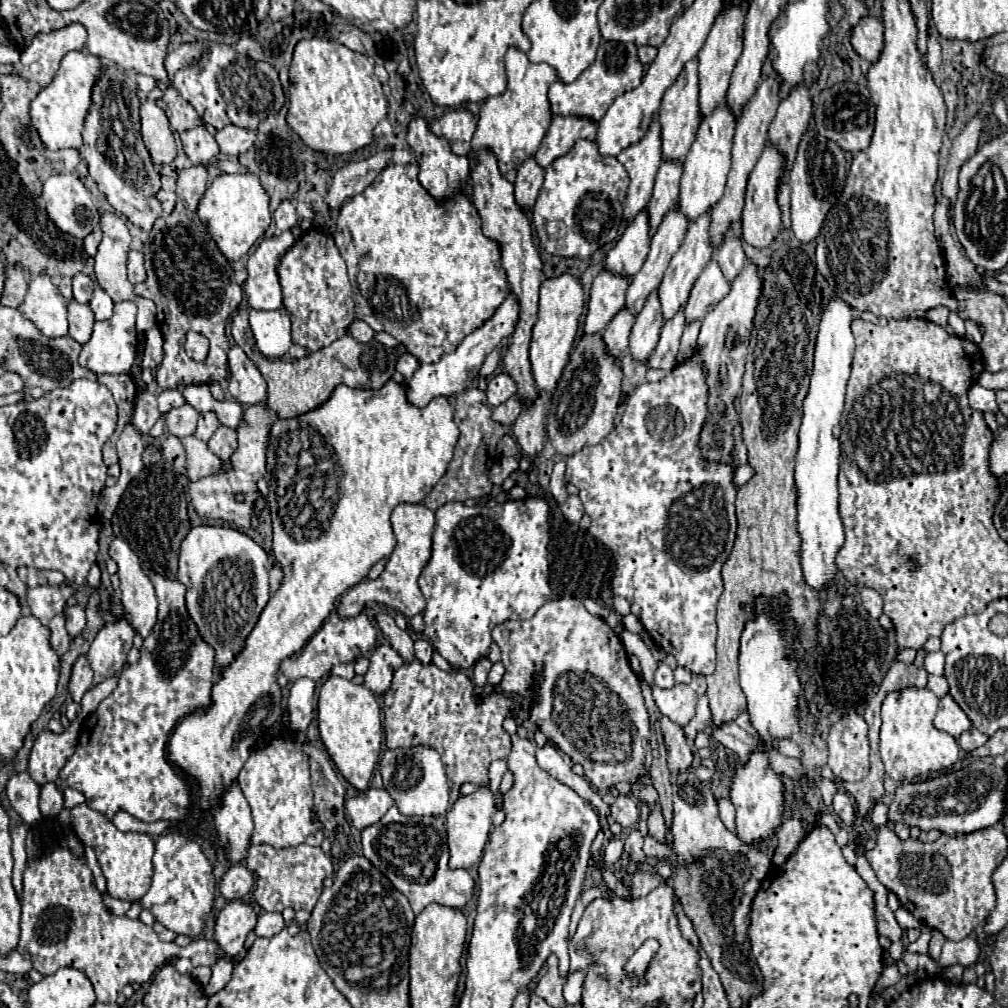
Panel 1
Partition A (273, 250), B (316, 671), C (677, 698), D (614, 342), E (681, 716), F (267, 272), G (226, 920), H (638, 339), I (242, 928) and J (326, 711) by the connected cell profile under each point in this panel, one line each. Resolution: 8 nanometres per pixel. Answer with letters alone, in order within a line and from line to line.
A F
B
C E
D
G I
H
J

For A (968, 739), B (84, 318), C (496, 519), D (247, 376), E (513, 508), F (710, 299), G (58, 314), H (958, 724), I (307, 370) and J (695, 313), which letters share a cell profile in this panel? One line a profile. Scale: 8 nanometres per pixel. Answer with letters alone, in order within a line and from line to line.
A
B
C E
D
F J
G
H
I

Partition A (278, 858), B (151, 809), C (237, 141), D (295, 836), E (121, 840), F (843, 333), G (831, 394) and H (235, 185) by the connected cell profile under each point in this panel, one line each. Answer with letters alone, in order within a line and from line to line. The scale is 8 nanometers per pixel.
A
B
C
D
E
F G
H

